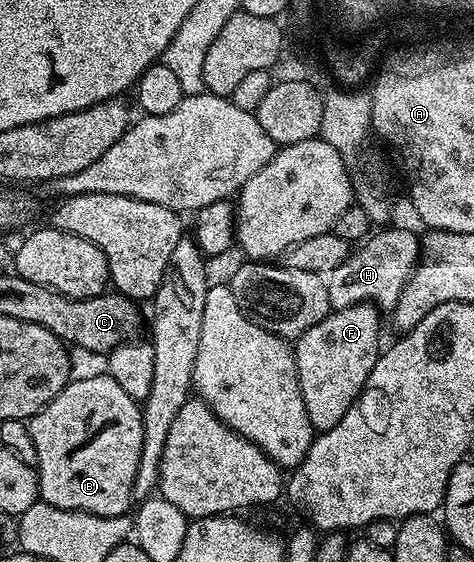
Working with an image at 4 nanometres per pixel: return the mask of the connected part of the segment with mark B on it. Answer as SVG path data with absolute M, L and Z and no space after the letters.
M107 372L69 380L66 388L58 391L58 395L28 421L30 439L34 439L34 448L38 451L38 463L34 468L40 484L40 500L59 509L103 517L125 516L134 505L134 475L138 475L138 459L142 459L141 408L141 402L130 399Z

